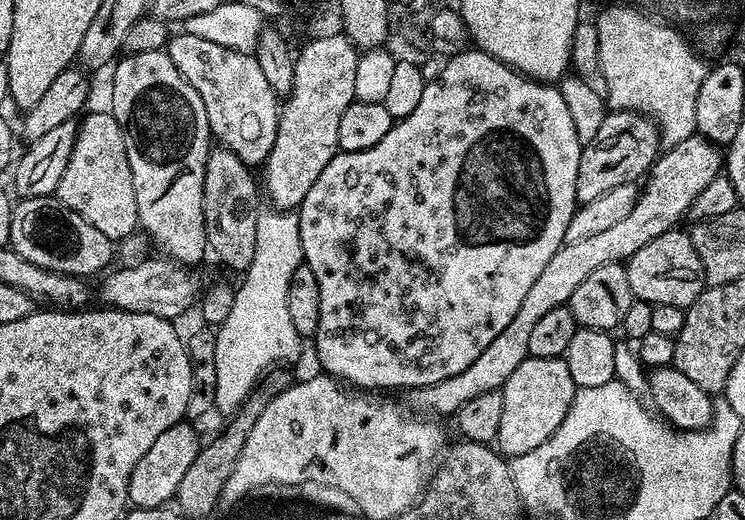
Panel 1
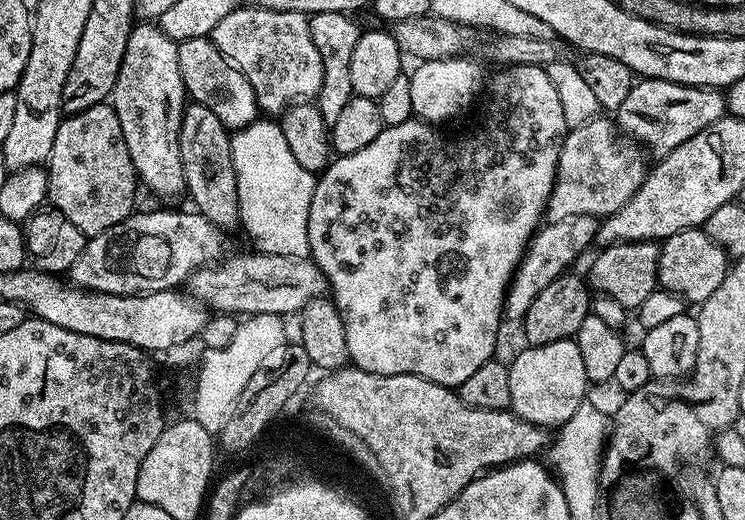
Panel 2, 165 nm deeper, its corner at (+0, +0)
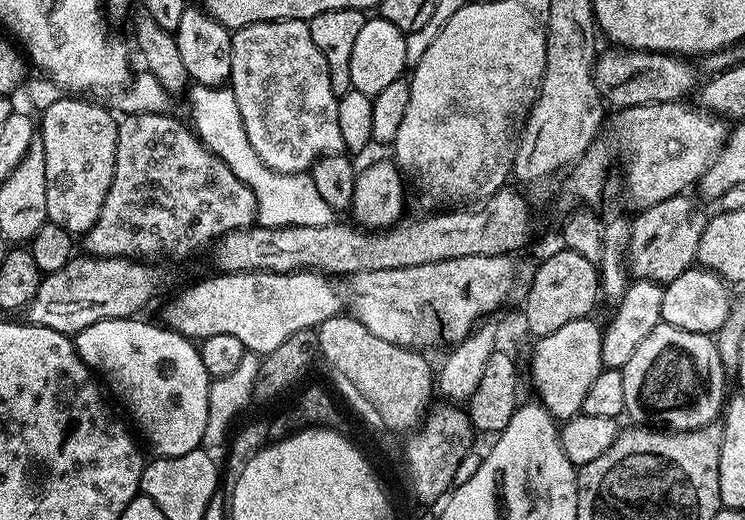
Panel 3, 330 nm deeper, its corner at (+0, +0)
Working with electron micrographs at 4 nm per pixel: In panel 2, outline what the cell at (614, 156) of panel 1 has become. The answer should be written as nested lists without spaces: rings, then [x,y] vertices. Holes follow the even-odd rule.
[[[640,78],[633,83],[619,108],[618,127],[621,133],[631,134],[645,149],[653,148],[655,155],[662,157],[682,146],[686,138],[694,138],[698,130],[706,130],[706,126],[721,120],[724,115],[726,96],[721,89],[688,88],[685,84]]]

